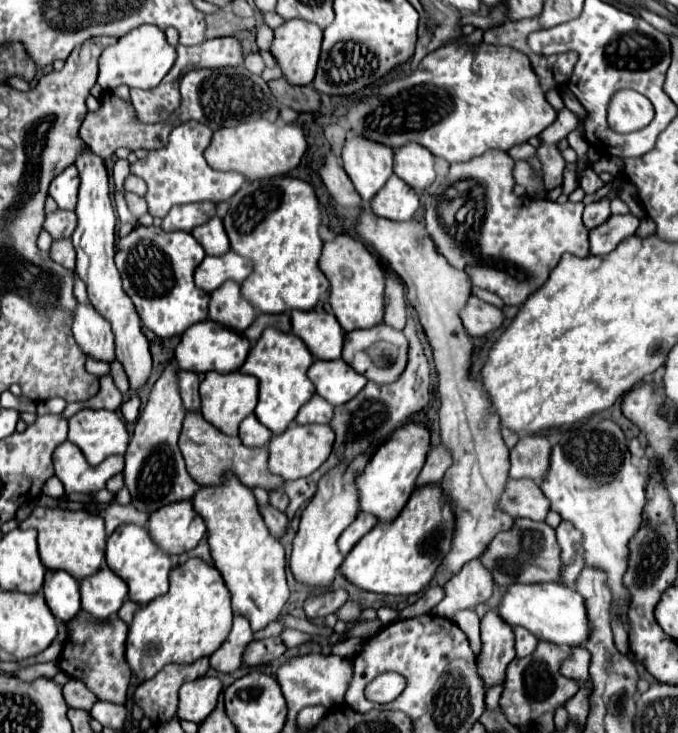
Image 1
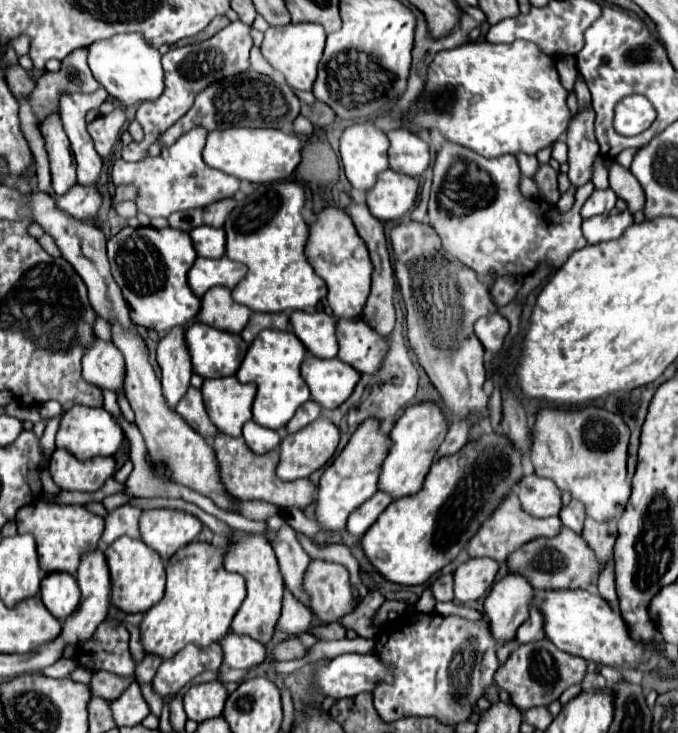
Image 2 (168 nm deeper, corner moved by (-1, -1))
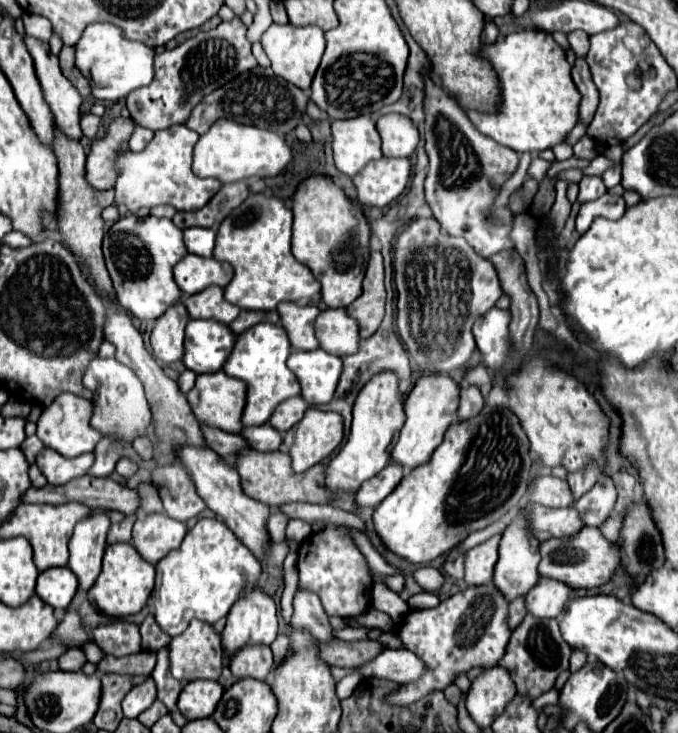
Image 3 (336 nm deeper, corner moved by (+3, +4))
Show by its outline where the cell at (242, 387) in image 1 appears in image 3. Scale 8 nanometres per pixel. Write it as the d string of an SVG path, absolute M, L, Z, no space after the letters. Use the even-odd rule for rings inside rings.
M224 371L206 373L196 377L196 385L188 391L188 403L196 415L198 421L206 425L214 425L228 433L240 433L242 431L242 411L246 401L246 383L240 379L234 379L226 375Z

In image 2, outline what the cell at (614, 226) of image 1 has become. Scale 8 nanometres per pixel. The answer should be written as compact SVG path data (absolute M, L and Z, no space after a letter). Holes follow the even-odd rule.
M612 210L610 214L598 214L590 220L584 220L582 234L588 244L598 244L598 242L618 238L632 222L634 220L628 210L624 210L624 212Z

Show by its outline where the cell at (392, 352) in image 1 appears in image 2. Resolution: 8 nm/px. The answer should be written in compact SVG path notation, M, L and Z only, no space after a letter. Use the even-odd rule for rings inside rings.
M338 318L338 358L358 372L374 374L388 350L386 340L360 318Z

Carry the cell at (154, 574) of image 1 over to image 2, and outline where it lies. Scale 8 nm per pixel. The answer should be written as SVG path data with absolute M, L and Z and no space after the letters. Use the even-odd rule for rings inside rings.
M128 536L118 538L106 550L106 562L110 568L110 602L122 612L146 612L150 606L162 600L164 594L164 562L162 558L150 550L142 540L134 540Z

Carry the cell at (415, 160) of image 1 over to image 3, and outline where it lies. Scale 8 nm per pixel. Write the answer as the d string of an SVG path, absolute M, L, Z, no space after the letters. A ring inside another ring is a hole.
M398 113L382 115L376 121L378 133L382 137L382 153L386 157L412 157L420 141L414 123Z

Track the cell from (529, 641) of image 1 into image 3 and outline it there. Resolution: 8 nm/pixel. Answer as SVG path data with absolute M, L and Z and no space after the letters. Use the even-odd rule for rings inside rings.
M540 577L538 585L526 595L526 613L536 619L554 619L562 615L562 605L566 605L570 595L572 591L568 585L560 581L542 581Z

